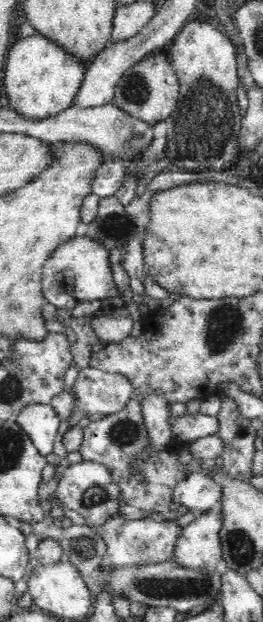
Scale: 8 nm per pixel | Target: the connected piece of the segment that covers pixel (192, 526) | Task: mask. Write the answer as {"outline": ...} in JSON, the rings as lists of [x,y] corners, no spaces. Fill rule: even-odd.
{"outline":[[[209,510],[198,514],[193,522],[183,528],[173,559],[188,568],[215,570],[223,554],[223,526],[224,513],[221,511]]]}

